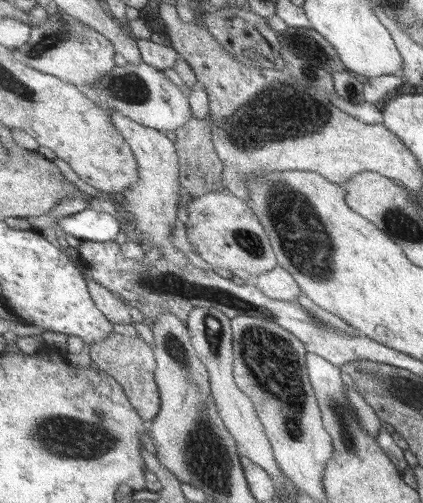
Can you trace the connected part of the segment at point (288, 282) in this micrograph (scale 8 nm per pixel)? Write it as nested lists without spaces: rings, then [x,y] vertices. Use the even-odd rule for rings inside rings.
[[[279,264],[271,272],[260,274],[252,281],[269,298],[275,300],[297,300],[302,295],[301,287],[295,277]]]

